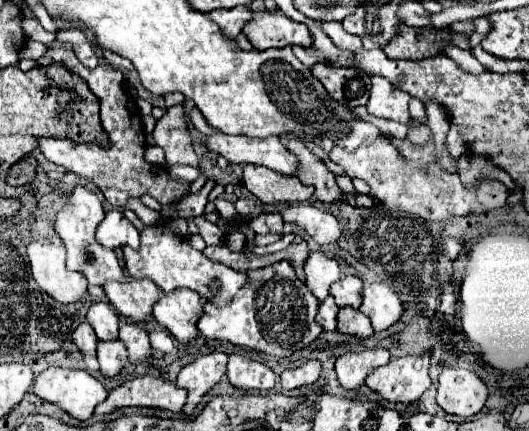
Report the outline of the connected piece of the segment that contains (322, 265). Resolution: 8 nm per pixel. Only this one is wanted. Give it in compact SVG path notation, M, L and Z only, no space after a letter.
M319 250L309 252L305 260L305 274L307 274L307 288L313 292L313 296L317 296L319 302L323 302L325 296L329 294L329 286L341 278L337 260L329 258Z

